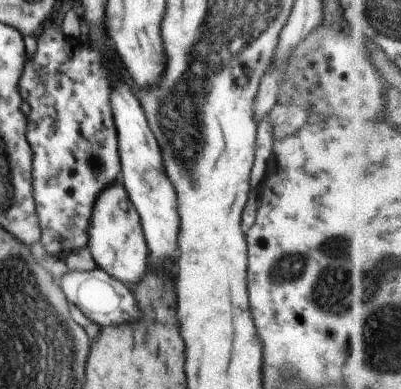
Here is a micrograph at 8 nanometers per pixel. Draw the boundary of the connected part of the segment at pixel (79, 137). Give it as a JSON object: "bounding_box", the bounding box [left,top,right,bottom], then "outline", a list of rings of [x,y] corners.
{"bounding_box":[19,22,121,258],"outline":[[[50,22],[40,32],[36,38],[36,55],[26,61],[23,75],[19,78],[19,91],[31,108],[26,138],[33,152],[32,182],[42,233],[40,241],[51,255],[64,258],[88,245],[87,226],[97,194],[121,177],[118,135],[110,104],[114,83],[110,78],[110,67],[106,59],[102,59],[100,51],[81,43],[81,40],[66,37]]]}

